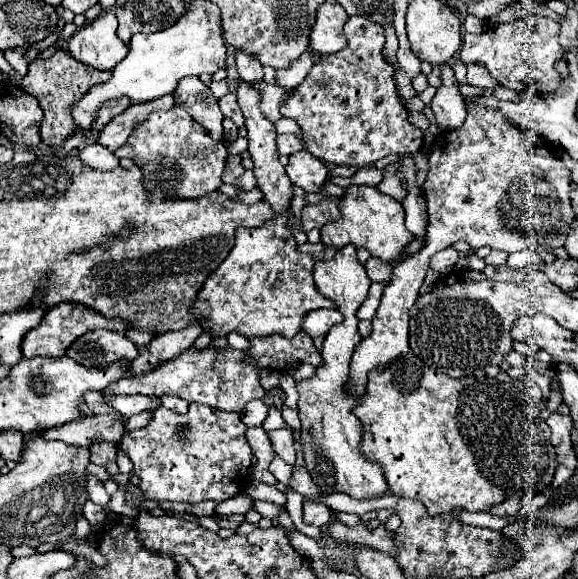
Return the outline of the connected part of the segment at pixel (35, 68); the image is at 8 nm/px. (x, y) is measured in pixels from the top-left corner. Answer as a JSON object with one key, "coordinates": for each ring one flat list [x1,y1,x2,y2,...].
{"coordinates":[[56,51,50,59,34,59,30,61,30,69,28,75,22,79,22,89,36,97,44,117,40,121,40,139,42,143,50,145,50,147,58,147,62,145,70,135,74,135,78,131,78,125,74,125,74,119,70,117,70,109,74,103,78,103,94,85,106,83,110,79,110,71,100,71,100,69,90,69,88,65,82,65,80,61,76,61,74,57,70,57,70,53,66,51]]}

